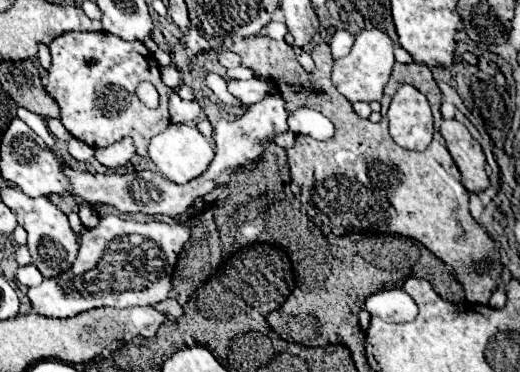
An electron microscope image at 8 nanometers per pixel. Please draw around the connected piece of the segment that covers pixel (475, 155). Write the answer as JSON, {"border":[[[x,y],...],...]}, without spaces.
{"border":[[[457,120],[441,122],[441,136],[447,142],[447,148],[461,172],[461,184],[469,192],[481,192],[489,188],[489,176],[485,172],[487,160],[481,144],[471,136],[465,124]]]}

